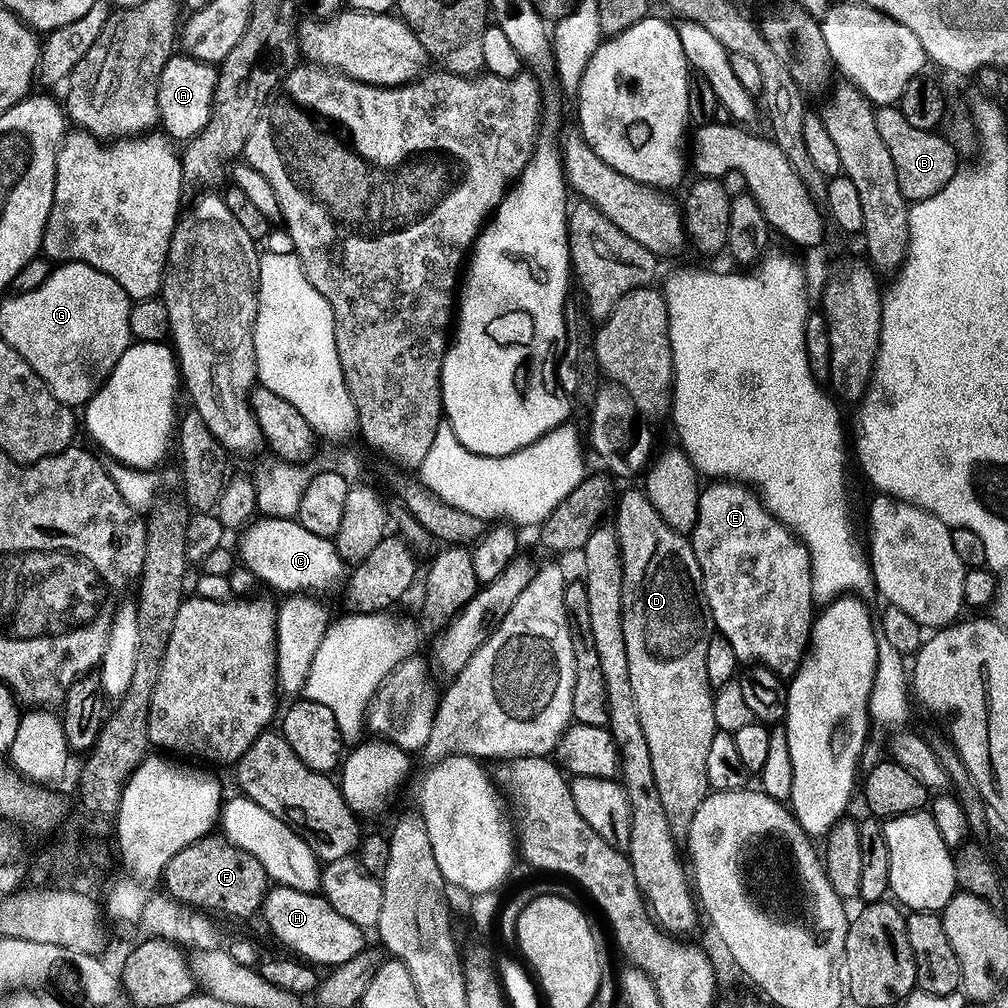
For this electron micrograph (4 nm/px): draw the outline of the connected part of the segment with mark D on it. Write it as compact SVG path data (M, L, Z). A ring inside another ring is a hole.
M639 487L628 488L618 496L616 520L614 527L620 538L620 557L624 563L624 581L622 582L622 638L626 638L626 666L630 666L630 686L634 689L634 702L638 706L638 718L642 726L642 734L646 736L646 746L650 748L650 766L654 772L654 786L658 790L658 798L662 800L662 810L666 812L672 835L680 838L687 833L690 822L701 802L710 794L706 778L706 754L710 750L710 738L718 731L714 722L714 706L712 705L713 689L710 687L706 674L706 652L714 635L712 615L708 613L708 603L704 597L702 586L702 569L698 566L698 558L692 552L692 541L685 533L675 532L650 506L650 498Z

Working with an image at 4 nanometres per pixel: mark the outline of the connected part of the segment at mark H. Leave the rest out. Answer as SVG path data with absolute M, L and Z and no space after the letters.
M273 885L265 895L260 914L282 943L294 948L302 960L320 968L333 968L345 964L366 947L365 931L341 915L326 912L325 901L317 893Z

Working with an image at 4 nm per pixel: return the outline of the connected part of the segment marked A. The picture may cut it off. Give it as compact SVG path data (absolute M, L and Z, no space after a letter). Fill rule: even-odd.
M191 54L183 55L172 56L161 66L160 81L155 81L154 93L160 111L159 123L165 128L163 131L173 141L187 142L206 127L212 116L214 97L218 92L218 72L211 63L197 60Z

